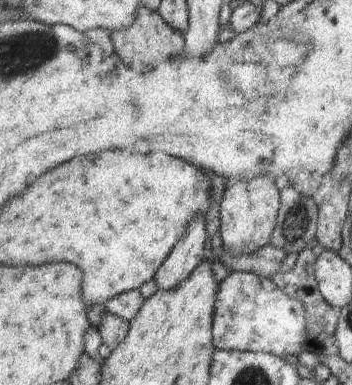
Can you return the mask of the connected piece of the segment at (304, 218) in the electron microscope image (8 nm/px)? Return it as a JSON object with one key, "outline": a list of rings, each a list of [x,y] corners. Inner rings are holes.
{"outline":[[[290,185],[280,188],[280,207],[276,227],[269,241],[274,247],[283,249],[287,255],[292,251],[302,251],[306,244],[315,238],[317,230],[318,208],[316,202],[307,195],[302,195]]]}

